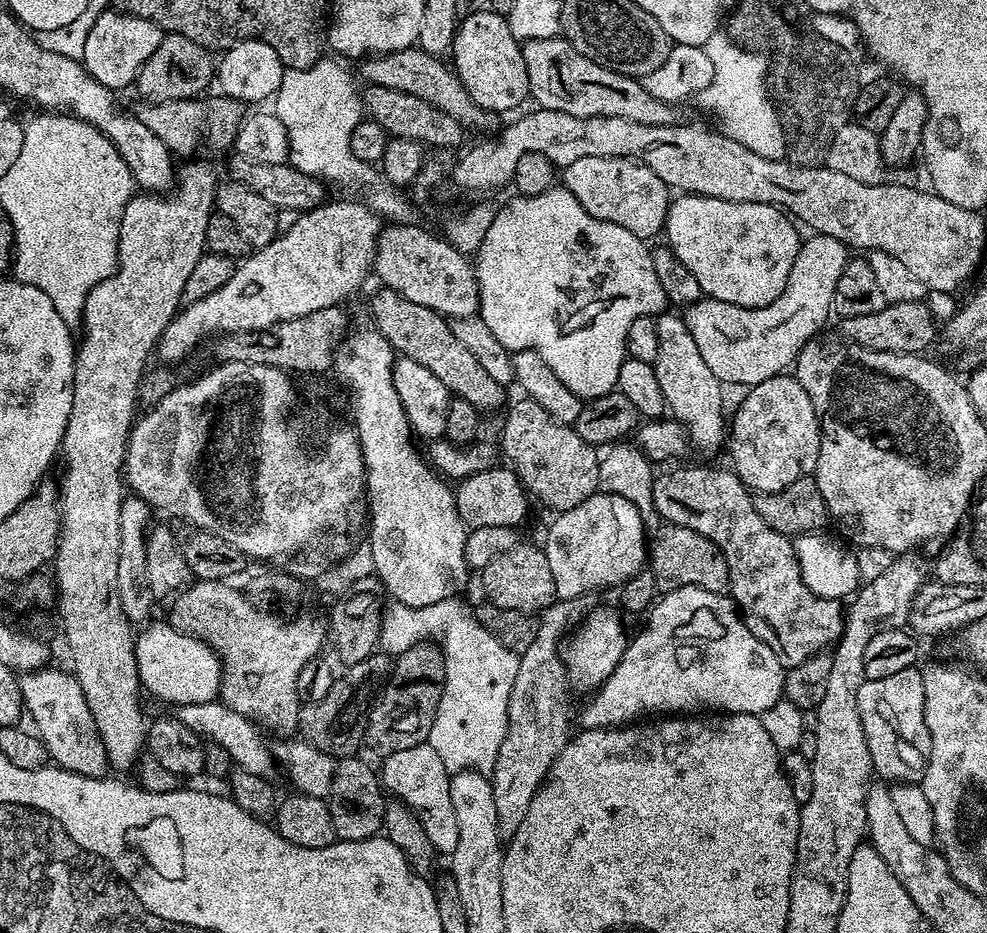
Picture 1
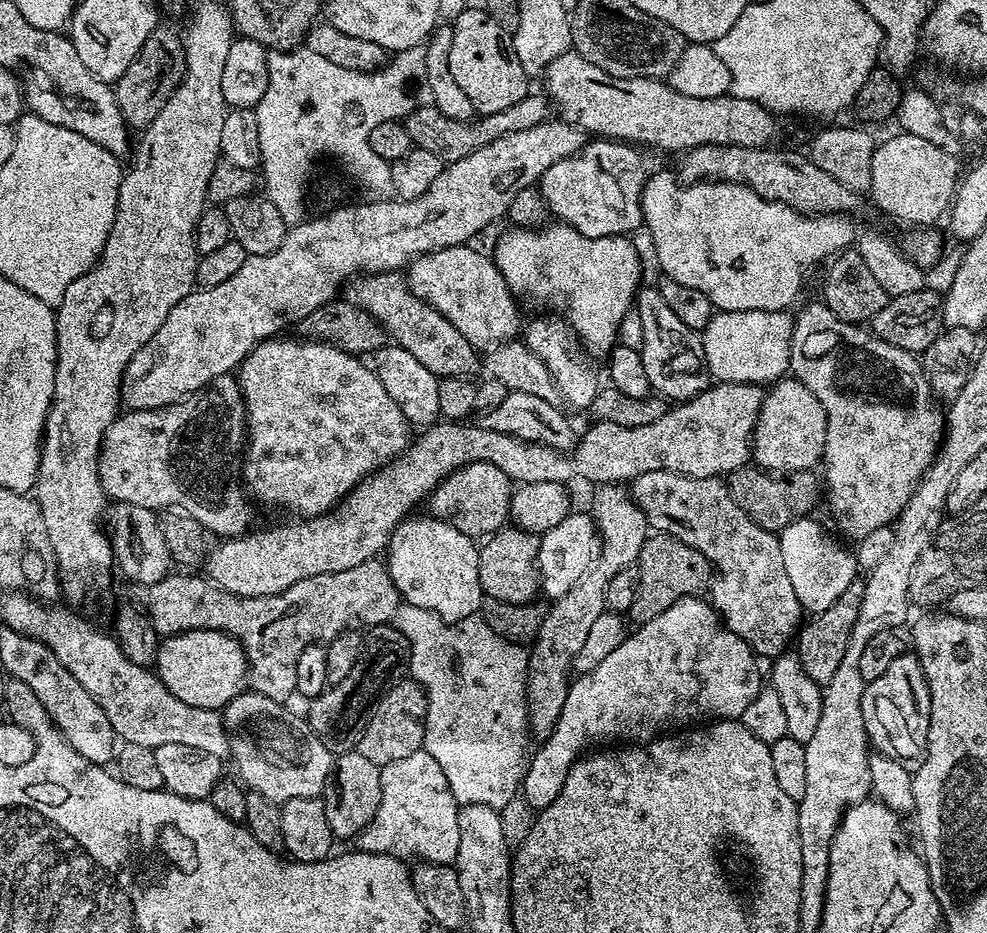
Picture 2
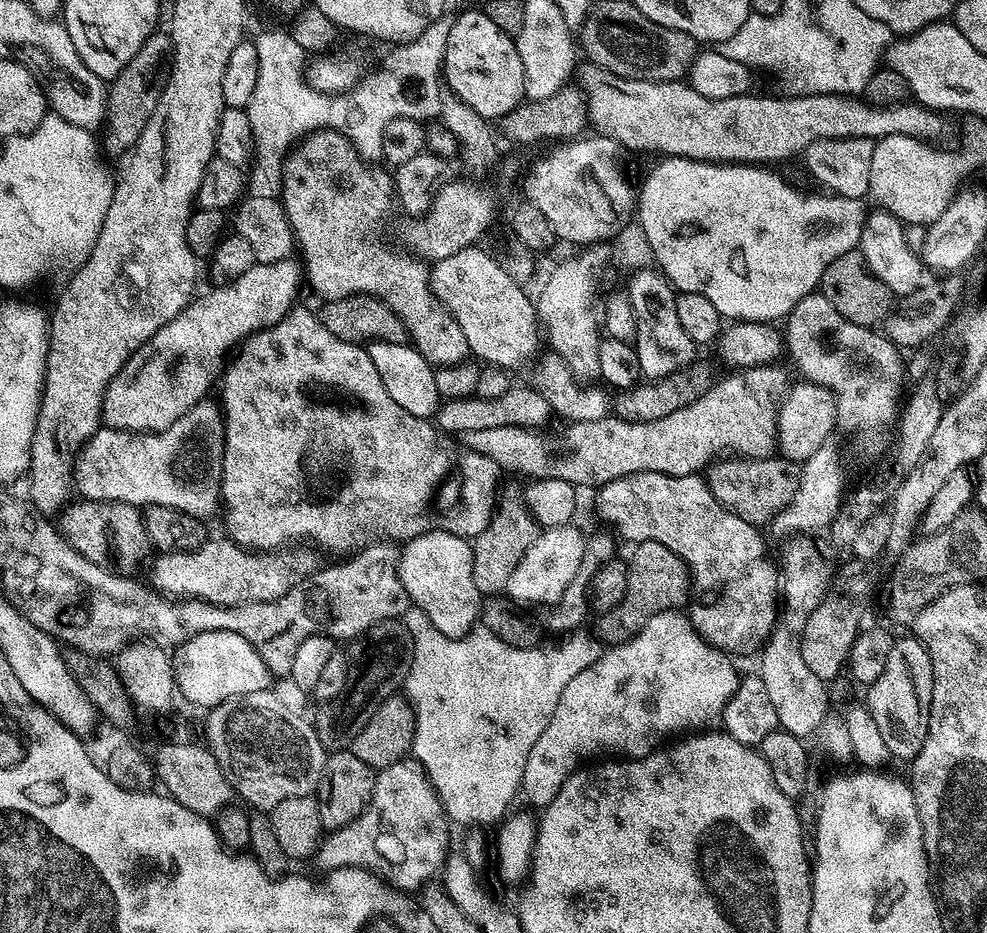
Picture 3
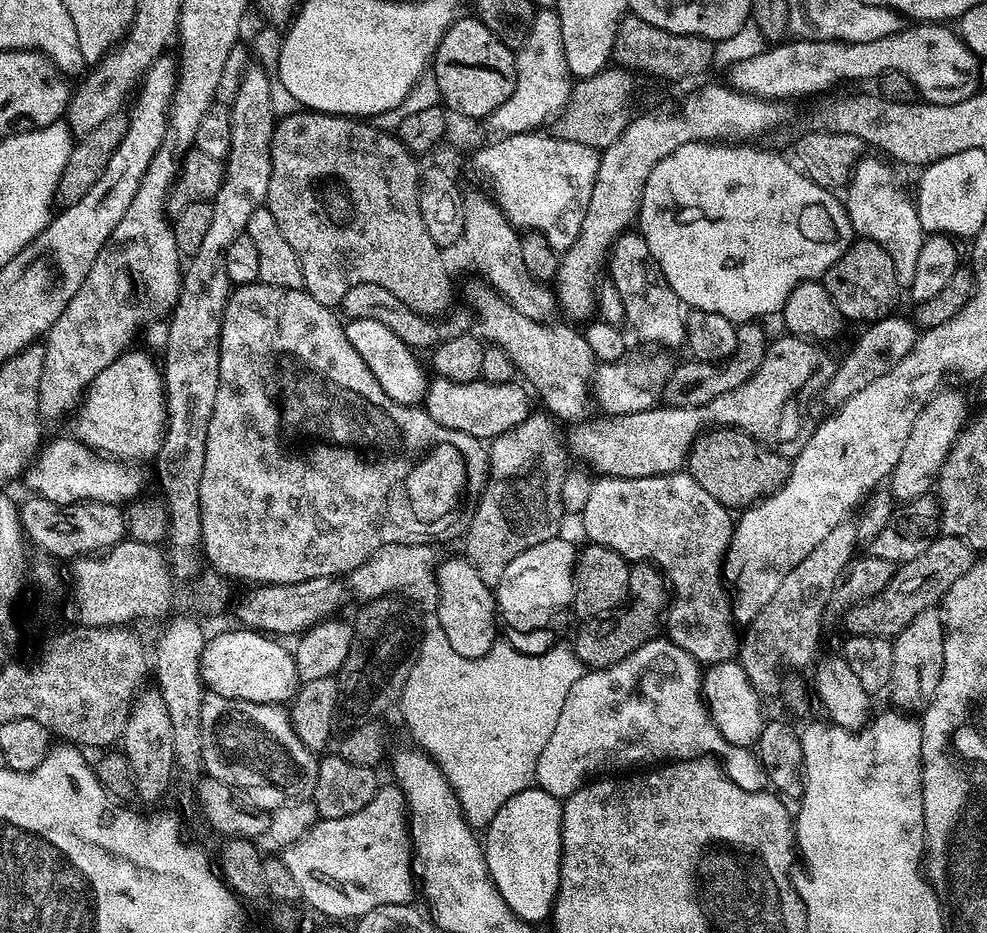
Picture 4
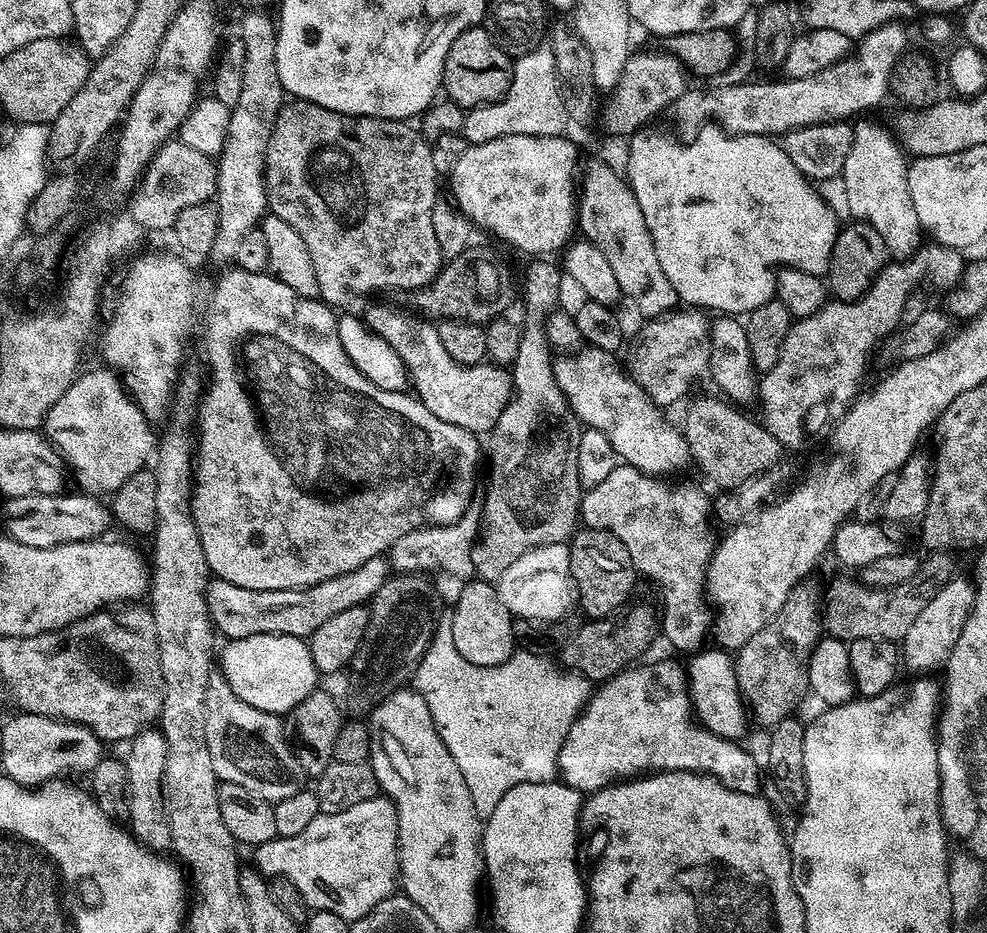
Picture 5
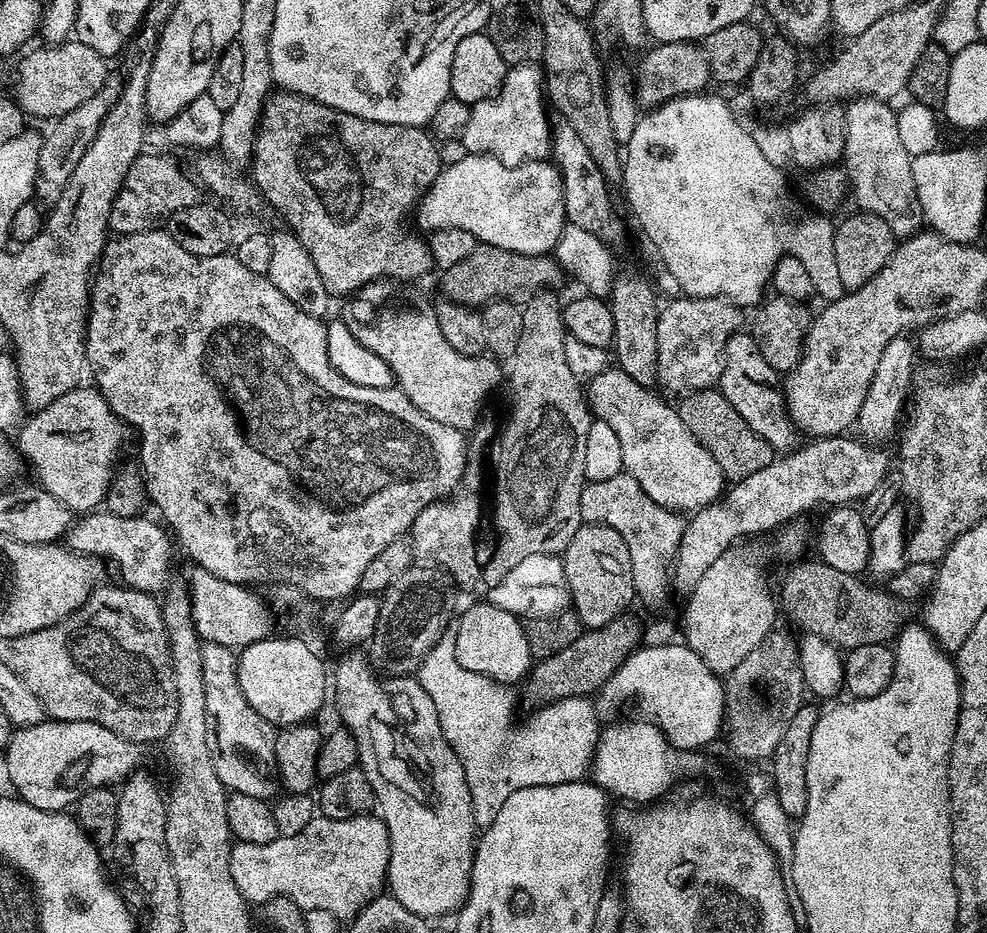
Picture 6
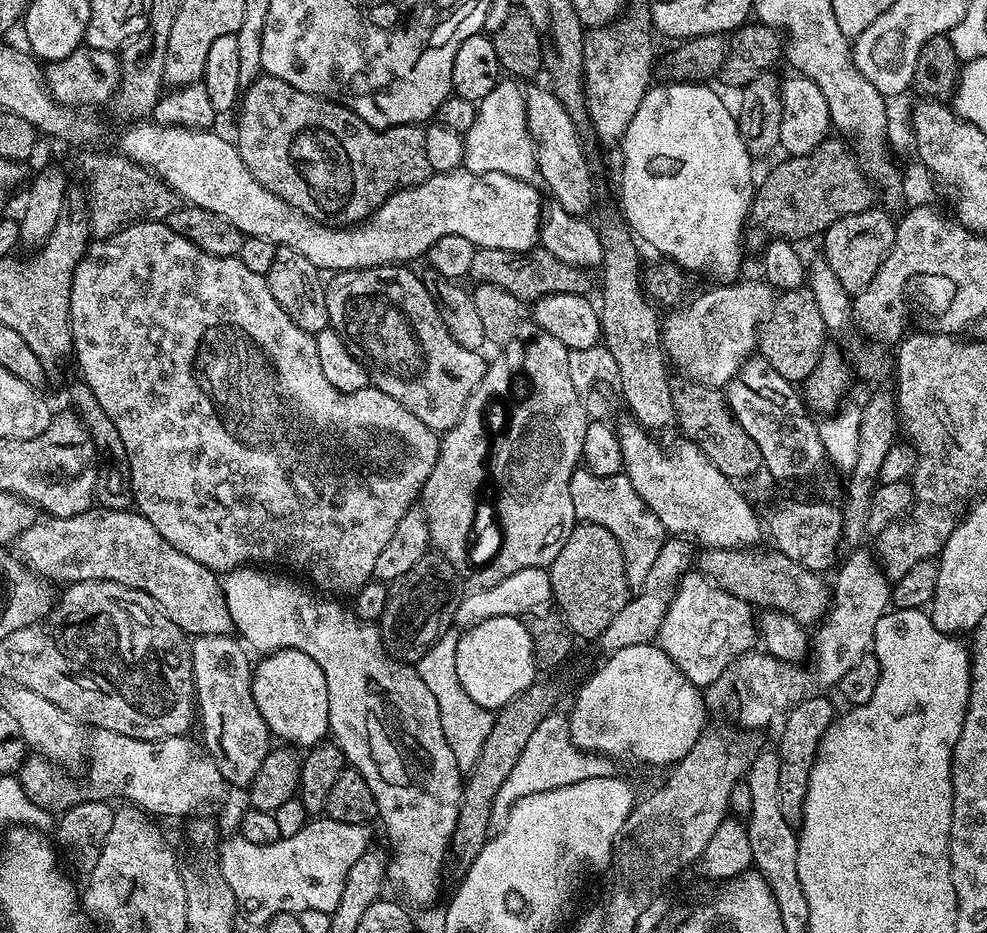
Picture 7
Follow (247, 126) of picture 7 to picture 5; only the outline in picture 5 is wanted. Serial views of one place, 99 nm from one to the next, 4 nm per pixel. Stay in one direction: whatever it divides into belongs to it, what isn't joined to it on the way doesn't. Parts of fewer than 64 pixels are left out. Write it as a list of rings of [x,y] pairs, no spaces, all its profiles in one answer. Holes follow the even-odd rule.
[[[293,99],[285,103],[284,109],[274,122],[274,130],[270,134],[270,146],[266,146],[264,159],[264,189],[268,195],[268,206],[271,215],[282,218],[298,232],[306,250],[310,252],[314,275],[318,280],[319,299],[329,306],[337,306],[348,296],[348,291],[360,292],[363,288],[408,288],[417,290],[425,288],[439,274],[446,257],[440,253],[438,238],[434,235],[432,210],[436,205],[436,164],[432,161],[433,145],[420,135],[411,123],[402,120],[387,120],[373,116],[351,116],[334,110],[326,110],[326,106],[318,106],[309,100]]]

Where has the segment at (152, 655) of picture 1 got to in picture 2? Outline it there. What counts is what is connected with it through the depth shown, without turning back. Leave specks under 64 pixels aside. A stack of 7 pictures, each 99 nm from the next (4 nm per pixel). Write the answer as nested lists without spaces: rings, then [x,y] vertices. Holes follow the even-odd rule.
[[[194,628],[191,632],[163,637],[154,665],[156,675],[166,690],[174,694],[174,698],[182,698],[186,706],[217,710],[223,710],[235,696],[245,691],[248,670],[248,659],[233,636],[205,628]]]

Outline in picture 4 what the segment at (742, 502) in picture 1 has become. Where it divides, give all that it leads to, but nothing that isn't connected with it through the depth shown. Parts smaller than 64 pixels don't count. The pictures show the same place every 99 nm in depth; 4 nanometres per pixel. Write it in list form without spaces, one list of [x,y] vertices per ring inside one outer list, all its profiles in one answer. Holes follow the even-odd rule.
[[[681,470],[678,472],[671,472],[668,476],[647,476],[646,478],[618,478],[617,476],[600,476],[599,478],[593,479],[592,485],[590,486],[590,499],[586,501],[586,506],[584,507],[583,512],[579,513],[578,520],[581,520],[584,523],[584,532],[588,535],[587,539],[591,541],[593,544],[601,544],[602,546],[606,546],[610,550],[614,550],[620,556],[624,557],[625,560],[629,562],[651,562],[656,565],[657,568],[661,569],[670,585],[670,603],[666,609],[666,628],[668,624],[668,632],[666,632],[667,639],[672,640],[678,646],[682,646],[684,650],[690,653],[692,657],[696,660],[699,660],[701,665],[711,666],[713,664],[721,664],[722,662],[726,662],[727,660],[736,660],[739,650],[740,650],[740,642],[741,637],[738,635],[738,628],[736,632],[736,627],[738,627],[737,621],[734,619],[734,608],[730,603],[730,596],[724,593],[724,584],[720,581],[720,568],[722,572],[722,565],[726,560],[726,549],[728,544],[732,541],[732,530],[734,527],[734,516],[729,509],[723,508],[722,505],[716,501],[714,498],[710,498],[710,494],[706,494],[706,490],[702,490],[702,486],[698,486],[698,482],[694,482],[694,478],[688,475],[687,471]]]

